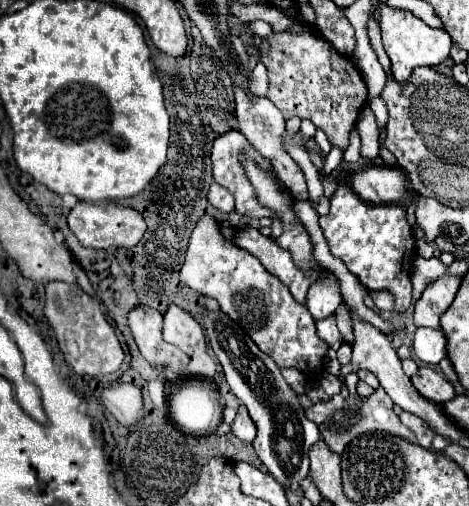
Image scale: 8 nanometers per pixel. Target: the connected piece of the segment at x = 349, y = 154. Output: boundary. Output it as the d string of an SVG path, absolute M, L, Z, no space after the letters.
M354 130L354 132L350 134L350 146L348 146L348 150L344 152L344 160L346 160L346 162L358 162L358 158L360 158L360 136L358 136L358 132Z

